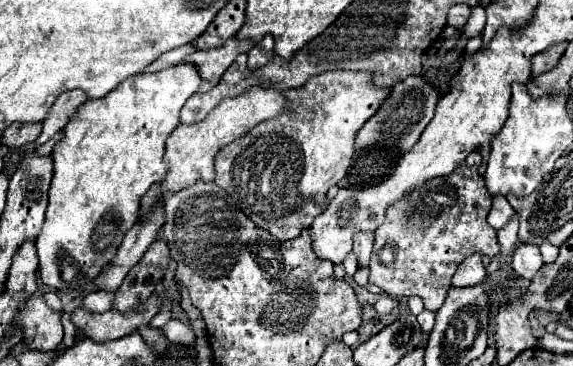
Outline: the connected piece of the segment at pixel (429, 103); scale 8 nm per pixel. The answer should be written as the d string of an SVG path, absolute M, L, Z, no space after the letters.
M406 77L404 81L398 81L392 87L390 97L378 109L378 113L358 133L356 149L364 149L364 147L370 147L370 145L378 143L378 145L398 147L400 153L410 151L412 145L420 139L426 125L432 121L438 99L440 99L438 91L430 83L426 83L422 77Z

